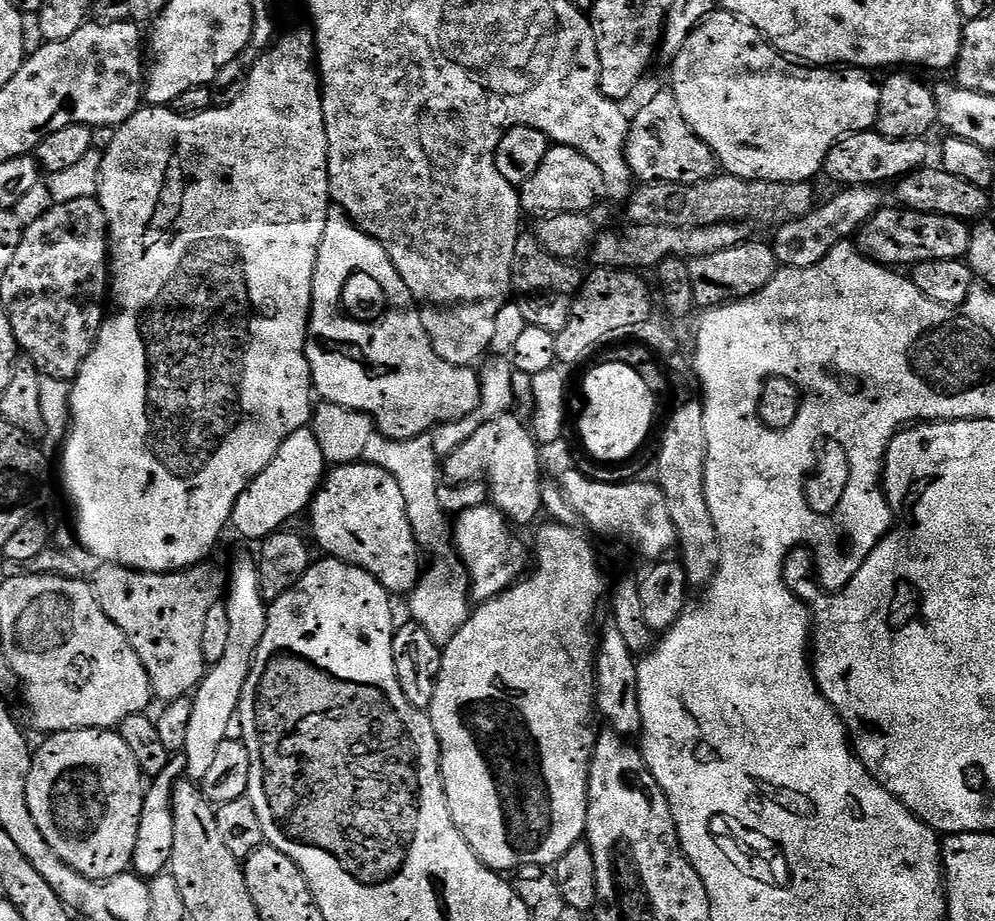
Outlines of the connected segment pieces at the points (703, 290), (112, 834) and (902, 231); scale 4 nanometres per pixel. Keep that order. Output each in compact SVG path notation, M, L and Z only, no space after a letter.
M768 242L739 244L730 250L722 250L719 254L708 254L688 261L690 286L694 286L697 305L704 310L751 298L773 280L777 271L776 256Z
M79 728L73 732L51 733L45 740L48 741L41 748L35 749L30 766L30 778L26 778L26 806L30 806L30 814L34 817L34 826L38 826L38 830L42 830L42 838L46 838L46 842L50 842L50 850L54 850L54 854L58 854L58 858L62 862L66 862L66 866L70 866L75 872L86 878L103 882L129 871L132 868L134 846L138 842L138 822L142 818L142 802L146 787L146 777L140 771L138 762L134 762L134 754L130 754L126 742L122 742L120 733L116 730Z
M888 206L874 214L860 228L854 243L862 256L885 266L908 264L915 266L922 262L942 262L943 260L964 260L968 255L970 234L969 221L946 218L942 214L922 214Z

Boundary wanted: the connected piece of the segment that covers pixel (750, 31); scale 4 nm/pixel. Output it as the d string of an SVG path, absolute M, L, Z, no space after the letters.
M717 10L705 20L686 38L686 46L678 50L678 54L670 62L672 68L672 84L670 90L678 102L678 110L682 110L682 118L686 118L686 126L694 130L694 134L706 146L710 148L716 156L716 163L727 175L746 178L747 180L765 180L775 184L793 184L803 180L811 181L812 176L820 176L824 159L829 150L846 136L851 136L854 132L871 132L876 127L878 118L878 102L880 101L880 84L872 81L867 71L863 68L849 68L847 66L796 66L791 72L784 64L775 48L769 44L767 38L763 36L757 28L750 26L740 16L735 16L723 10Z

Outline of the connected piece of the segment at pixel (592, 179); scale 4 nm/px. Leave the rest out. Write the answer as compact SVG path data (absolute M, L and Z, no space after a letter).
M552 144L542 166L530 178L530 182L519 185L520 211L525 217L543 218L554 214L574 214L593 211L592 207L605 199L602 170L578 150L565 144Z

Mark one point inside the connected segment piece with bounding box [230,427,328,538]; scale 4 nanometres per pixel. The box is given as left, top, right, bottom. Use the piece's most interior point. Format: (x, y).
(286, 487)

